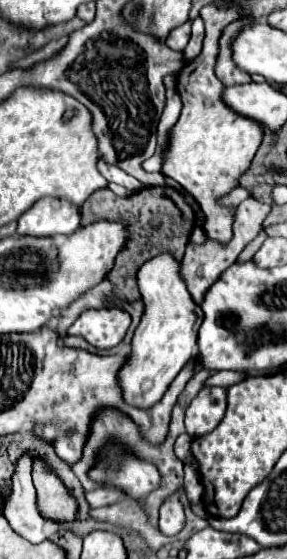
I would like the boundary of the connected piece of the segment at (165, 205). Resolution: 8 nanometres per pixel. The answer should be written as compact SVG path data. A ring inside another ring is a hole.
M155 186L155 188L143 188L141 192L135 192L127 198L115 196L109 188L97 190L91 194L91 198L81 208L81 224L91 224L95 220L121 220L129 226L131 240L129 246L121 250L117 256L115 268L109 274L109 280L115 284L115 292L121 300L133 302L139 300L139 286L137 286L137 270L149 260L155 258L161 252L169 252L175 256L175 260L183 258L185 246L189 242L189 234L195 226L195 214L191 206L183 200L183 196L167 186Z

